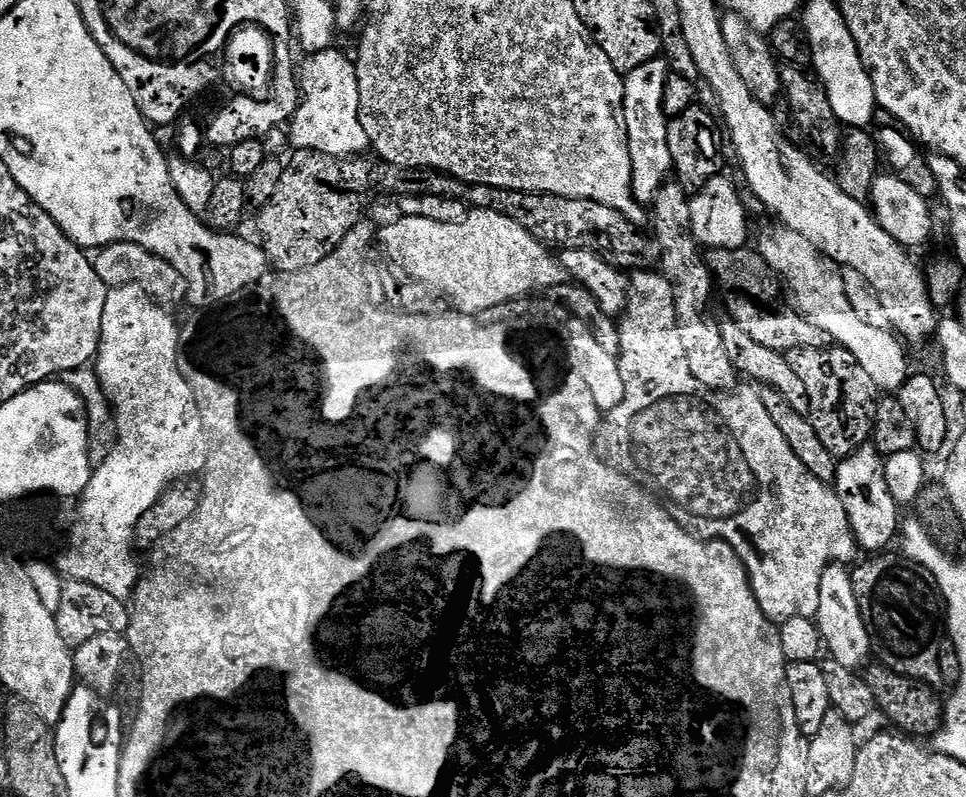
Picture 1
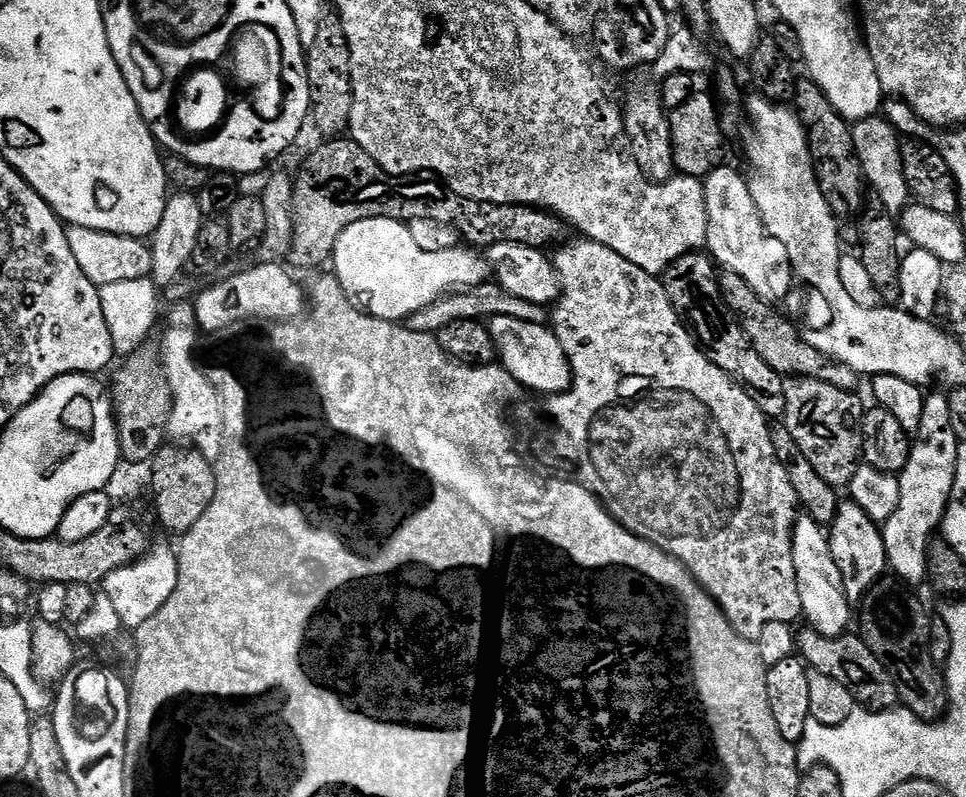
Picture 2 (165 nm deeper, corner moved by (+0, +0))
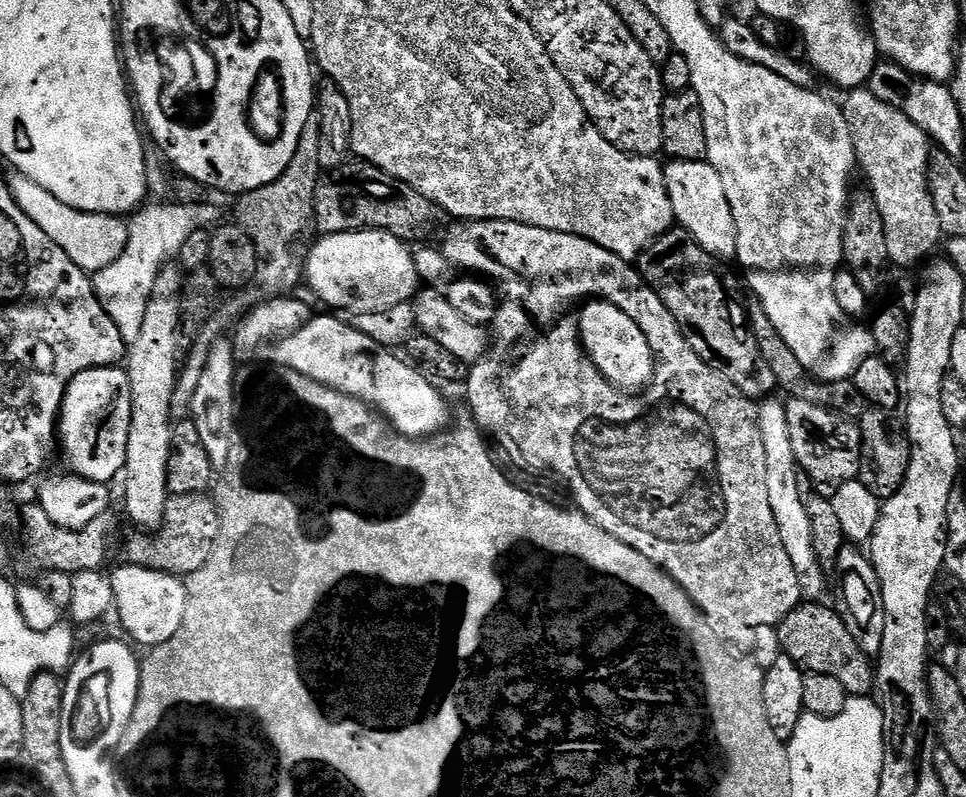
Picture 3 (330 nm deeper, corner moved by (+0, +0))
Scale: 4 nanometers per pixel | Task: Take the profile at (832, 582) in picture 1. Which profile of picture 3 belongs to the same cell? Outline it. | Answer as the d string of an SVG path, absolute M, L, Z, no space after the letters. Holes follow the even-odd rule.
M768 398L759 405L762 443L766 445L766 486L770 493L770 510L774 510L774 522L778 522L778 534L782 534L782 546L794 562L794 574L798 574L801 597L808 602L820 602L824 596L826 570L818 562L812 545L810 514L802 506L802 494L798 494L798 478L802 475L796 459L794 446L790 446L790 426L786 426L785 401Z

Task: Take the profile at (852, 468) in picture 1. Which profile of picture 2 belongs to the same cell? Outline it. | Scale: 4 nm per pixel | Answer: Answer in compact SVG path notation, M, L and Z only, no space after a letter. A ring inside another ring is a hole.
M848 498L841 503L836 512L828 532L828 541L830 554L834 554L834 562L838 562L838 570L842 574L842 586L846 590L846 598L853 606L859 605L869 590L885 575L888 568L888 555L881 525L873 521L862 506Z

